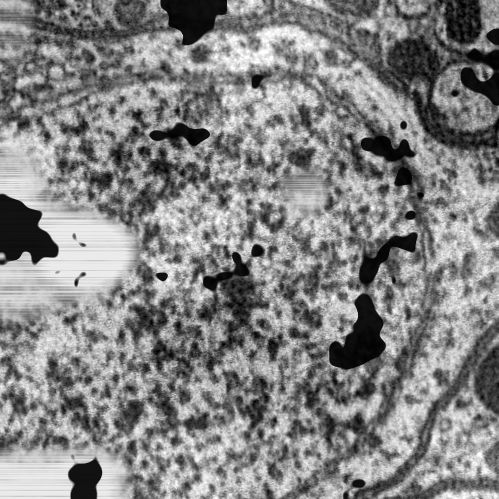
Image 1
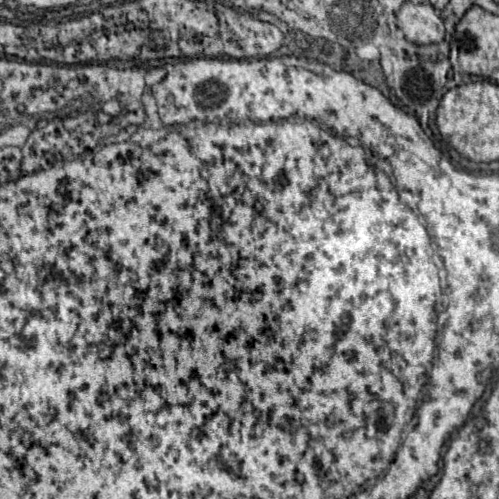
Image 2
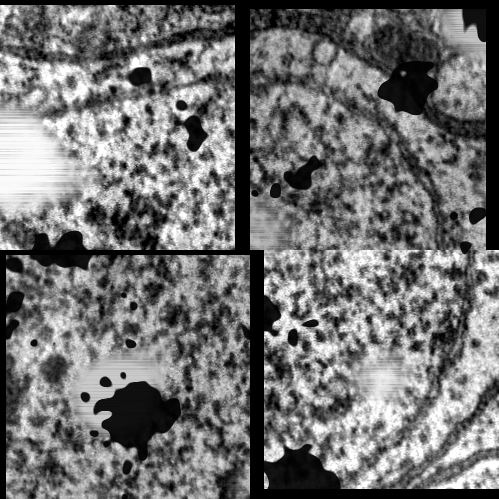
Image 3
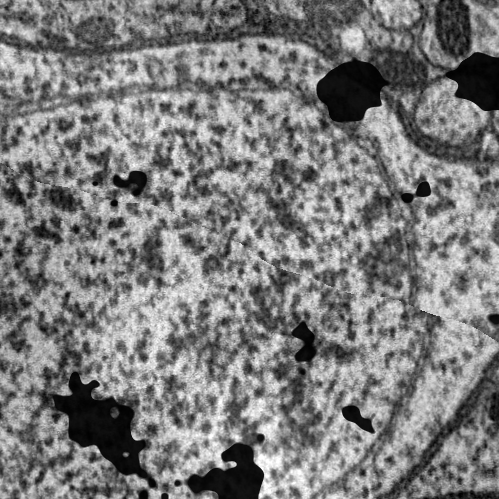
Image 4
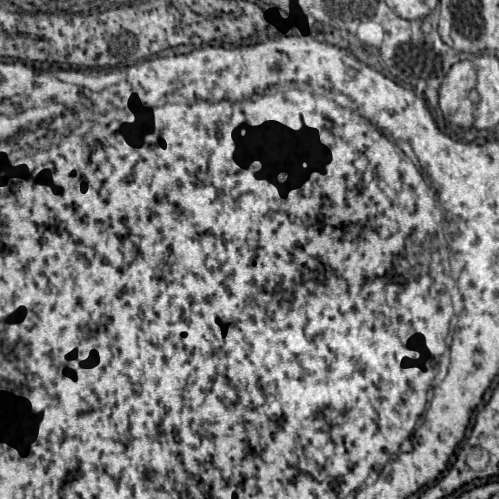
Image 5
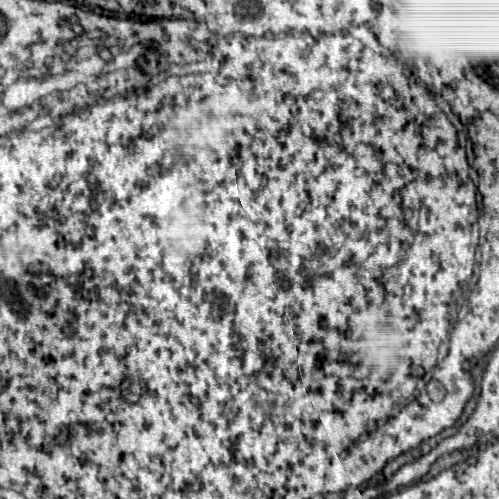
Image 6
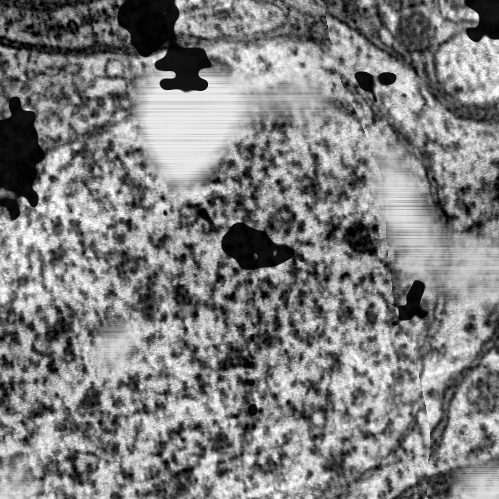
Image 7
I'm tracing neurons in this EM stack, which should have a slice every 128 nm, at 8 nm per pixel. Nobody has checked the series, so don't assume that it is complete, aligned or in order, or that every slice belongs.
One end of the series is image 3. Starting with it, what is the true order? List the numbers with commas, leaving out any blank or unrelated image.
3, 4, 5, 1, 6, 7, 2

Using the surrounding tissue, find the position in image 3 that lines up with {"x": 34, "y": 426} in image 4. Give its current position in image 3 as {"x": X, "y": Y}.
{"x": 74, "y": 429}

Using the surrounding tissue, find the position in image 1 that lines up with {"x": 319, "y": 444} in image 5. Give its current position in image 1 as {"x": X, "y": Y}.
{"x": 280, "y": 432}

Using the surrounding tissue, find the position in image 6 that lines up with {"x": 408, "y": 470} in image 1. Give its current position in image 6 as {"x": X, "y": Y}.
{"x": 468, "y": 418}

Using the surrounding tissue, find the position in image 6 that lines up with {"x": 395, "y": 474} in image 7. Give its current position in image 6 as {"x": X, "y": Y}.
{"x": 413, "y": 419}

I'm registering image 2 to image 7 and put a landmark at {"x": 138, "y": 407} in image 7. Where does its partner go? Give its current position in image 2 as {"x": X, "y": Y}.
{"x": 130, "y": 425}

